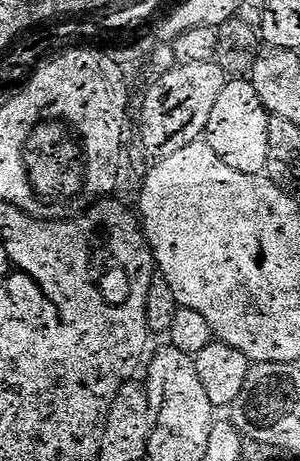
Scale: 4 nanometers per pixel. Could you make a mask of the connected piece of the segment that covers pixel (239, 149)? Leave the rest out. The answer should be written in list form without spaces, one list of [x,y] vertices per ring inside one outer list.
[[[230,80],[223,87],[219,99],[215,103],[215,111],[211,111],[209,128],[207,130],[207,144],[227,163],[227,167],[235,167],[235,171],[243,171],[247,175],[261,175],[269,168],[269,120],[271,114],[263,107],[263,99],[259,99],[259,91],[255,91],[252,80],[245,81]]]

